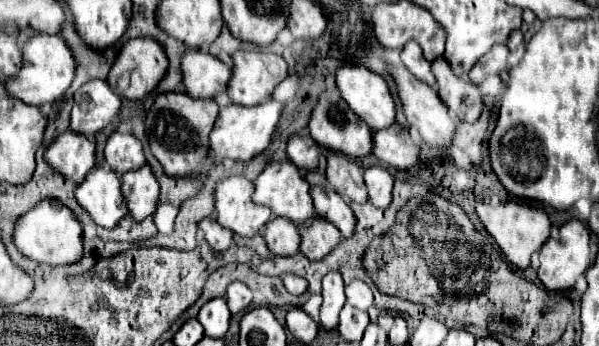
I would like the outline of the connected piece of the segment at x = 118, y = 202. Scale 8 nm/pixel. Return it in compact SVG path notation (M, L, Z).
M104 165L90 171L76 187L76 199L104 229L114 229L118 221L128 215L120 175Z

